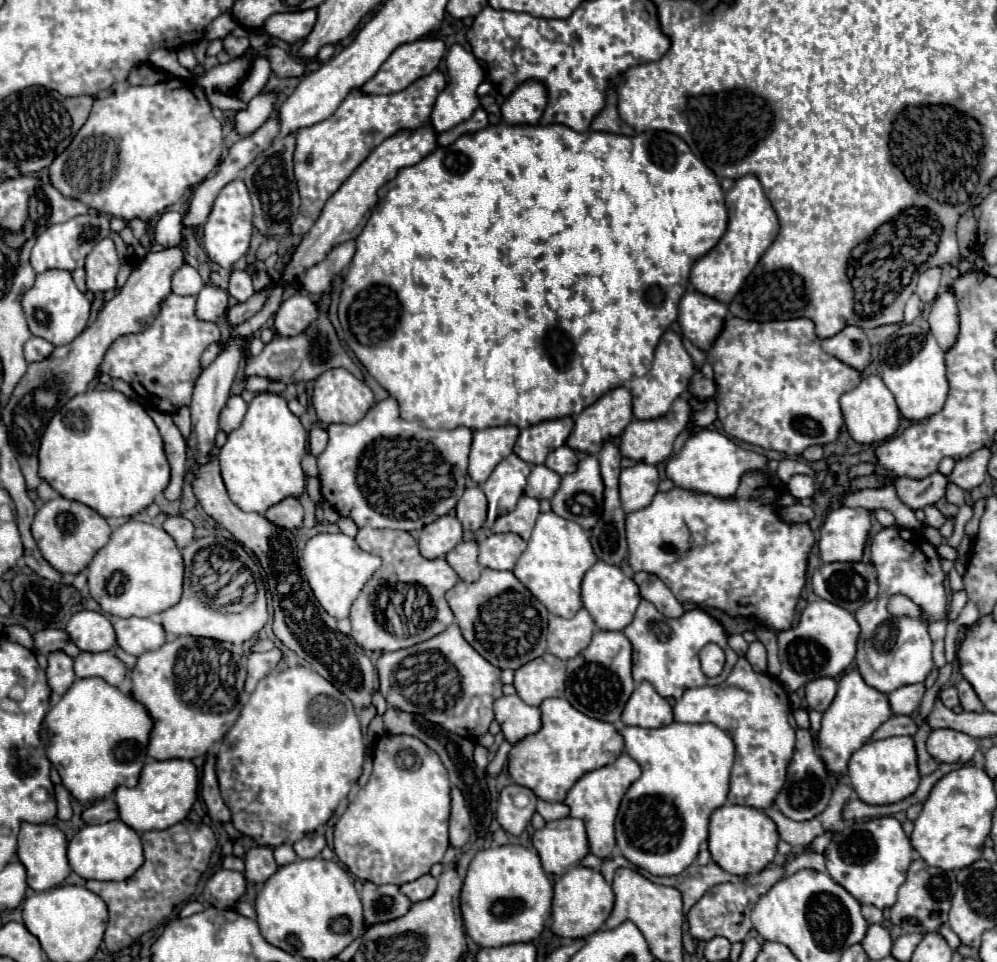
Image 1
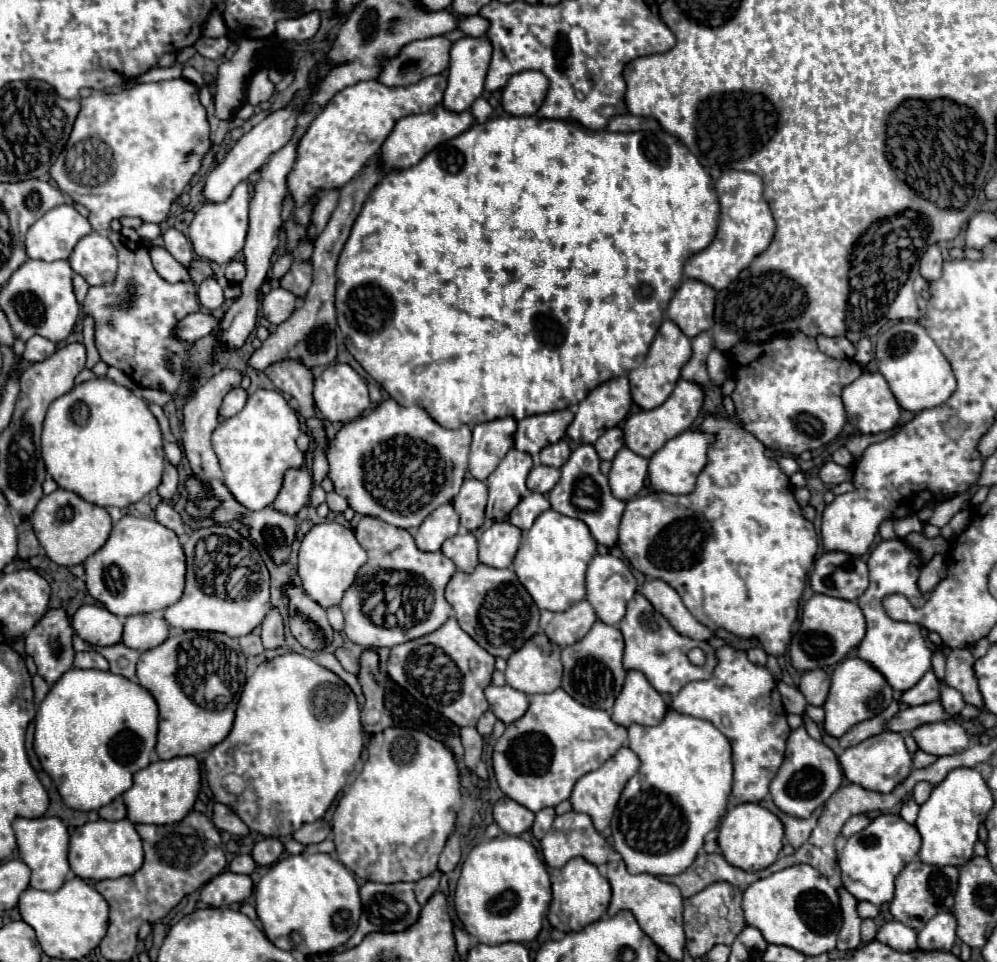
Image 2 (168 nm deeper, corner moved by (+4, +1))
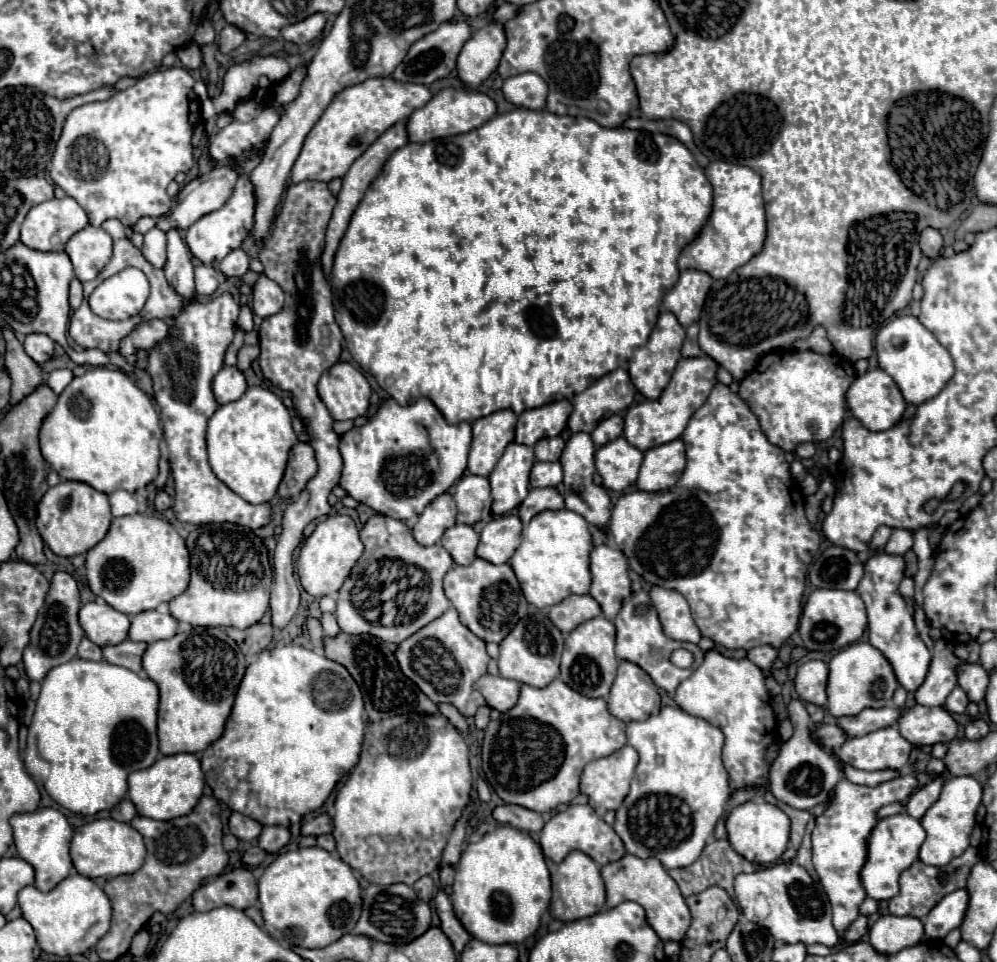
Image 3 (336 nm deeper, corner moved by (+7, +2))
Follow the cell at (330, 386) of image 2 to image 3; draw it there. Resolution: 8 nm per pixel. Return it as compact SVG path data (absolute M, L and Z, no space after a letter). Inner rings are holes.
M336 363L318 381L320 399L326 403L332 419L356 419L368 413L370 383L350 363Z

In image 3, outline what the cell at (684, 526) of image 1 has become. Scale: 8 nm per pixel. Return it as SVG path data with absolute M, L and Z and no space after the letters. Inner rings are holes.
M716 383L710 397L706 399L706 403L688 421L688 425L682 433L682 441L686 445L688 465L686 465L680 481L672 489L660 491L660 493L632 491L632 493L620 495L620 499L612 507L612 515L610 515L610 523L608 523L612 541L620 551L624 551L630 567L638 575L642 575L648 583L664 587L664 589L674 589L686 597L686 601L692 609L694 623L698 625L702 637L708 637L714 643L720 643L728 649L746 649L748 651L758 645L780 647L798 629L798 621L802 615L802 595L806 589L806 571L808 571L812 557L818 551L818 545L820 545L818 531L814 531L810 527L810 523L804 515L804 495L790 475L790 463L784 459L784 451L778 449L778 445L770 443L768 437L762 433L762 429L758 425L758 417L754 417L754 413L746 405L746 401L742 401L742 397L734 391L730 391L730 387L724 383Z

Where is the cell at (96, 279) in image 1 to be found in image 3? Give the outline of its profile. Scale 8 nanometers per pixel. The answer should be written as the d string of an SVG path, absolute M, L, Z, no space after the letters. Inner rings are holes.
M88 225L70 237L66 253L80 281L94 279L112 257L112 237L102 229Z

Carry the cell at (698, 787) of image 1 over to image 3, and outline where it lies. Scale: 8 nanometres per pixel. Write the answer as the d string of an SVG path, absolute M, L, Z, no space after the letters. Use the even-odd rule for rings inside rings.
M662 707L658 715L638 723L628 723L626 729L628 743L638 751L640 763L636 767L636 777L632 779L632 787L628 797L624 799L622 807L616 811L614 829L626 845L626 851L636 857L656 857L662 861L666 869L686 867L694 863L708 837L712 835L716 821L724 813L724 805L730 799L730 783L728 773L722 765L720 753L724 745L724 735L718 727L710 725L706 719L694 717L680 707Z

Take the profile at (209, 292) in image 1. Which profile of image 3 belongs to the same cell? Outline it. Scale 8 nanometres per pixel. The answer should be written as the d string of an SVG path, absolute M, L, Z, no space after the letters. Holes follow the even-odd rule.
M196 265L194 267L194 281L196 281L196 293L198 295L212 295L218 287L216 275L212 265Z

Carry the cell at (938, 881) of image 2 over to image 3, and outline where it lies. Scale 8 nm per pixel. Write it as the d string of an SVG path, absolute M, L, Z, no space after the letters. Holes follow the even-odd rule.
M968 847L966 853L962 853L960 857L956 857L954 861L950 861L944 867L930 867L930 865L924 865L922 861L916 861L910 869L906 869L900 875L900 893L890 899L890 913L898 915L898 917L910 915L910 917L918 917L920 921L924 921L926 915L932 911L932 907L944 895L948 895L960 887L966 887L966 877L970 875L970 869L978 861L980 861L980 855L978 855L978 849L974 849L974 847Z

